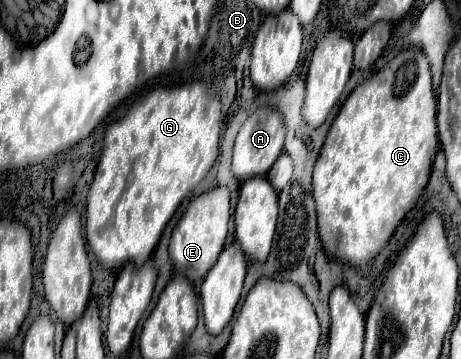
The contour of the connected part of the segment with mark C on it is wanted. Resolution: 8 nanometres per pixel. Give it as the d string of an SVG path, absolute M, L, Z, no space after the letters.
M408 48L404 52L400 52L392 62L388 62L378 74L374 74L370 80L366 80L364 84L360 84L358 88L352 90L352 94L348 96L348 100L344 102L344 106L340 108L336 120L330 126L330 132L326 136L326 142L322 146L322 152L316 160L314 166L314 202L316 202L316 218L318 218L318 236L320 242L324 246L324 252L330 258L338 258L346 264L354 264L362 274L366 274L374 262L374 258L380 254L380 250L388 244L390 236L394 234L394 230L400 226L400 222L404 220L404 216L416 206L416 202L420 200L428 178L430 178L430 170L432 170L432 160L436 156L438 150L438 128L436 128L436 96L434 96L434 88L432 88L432 76L430 76L430 66L428 60L424 56L422 50L416 48Z

